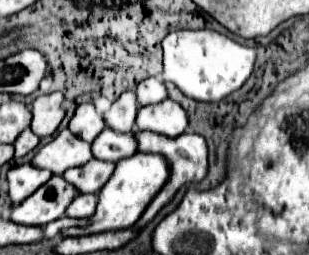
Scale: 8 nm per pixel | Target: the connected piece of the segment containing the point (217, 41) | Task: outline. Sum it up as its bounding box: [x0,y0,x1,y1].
[163,29,255,101]

